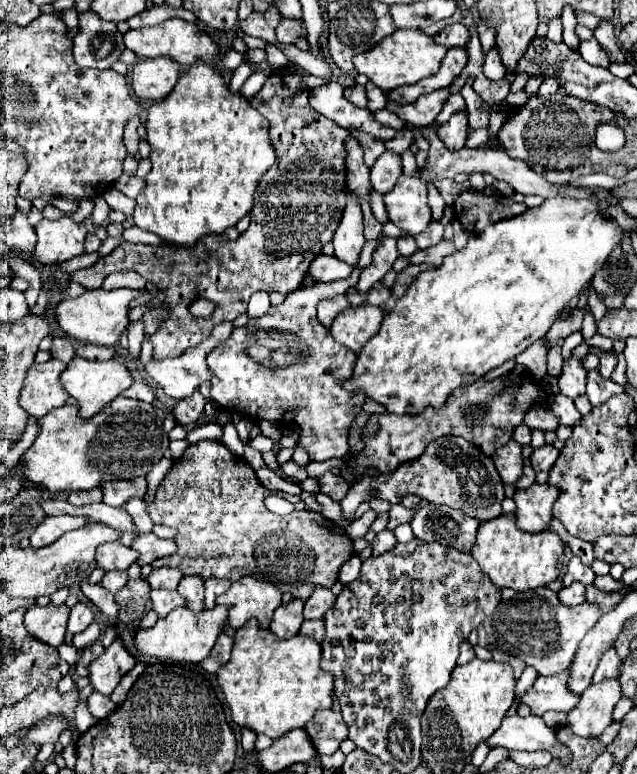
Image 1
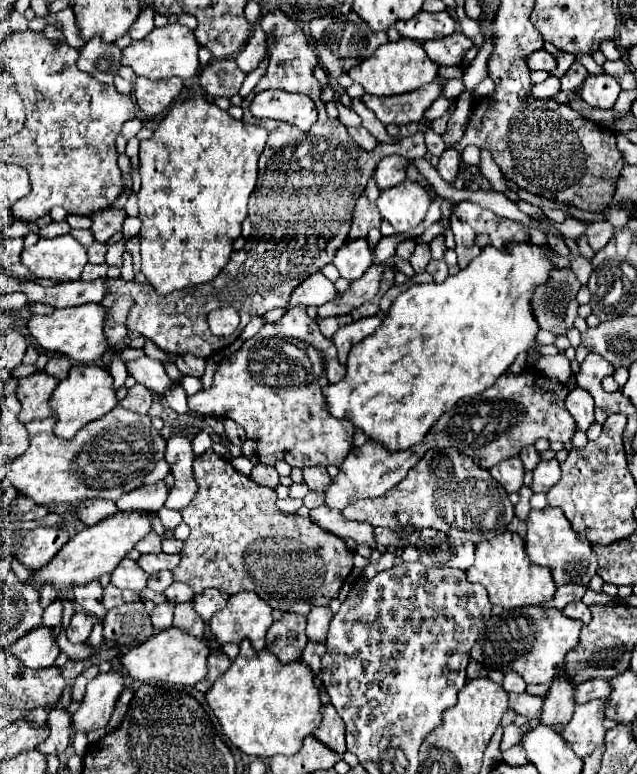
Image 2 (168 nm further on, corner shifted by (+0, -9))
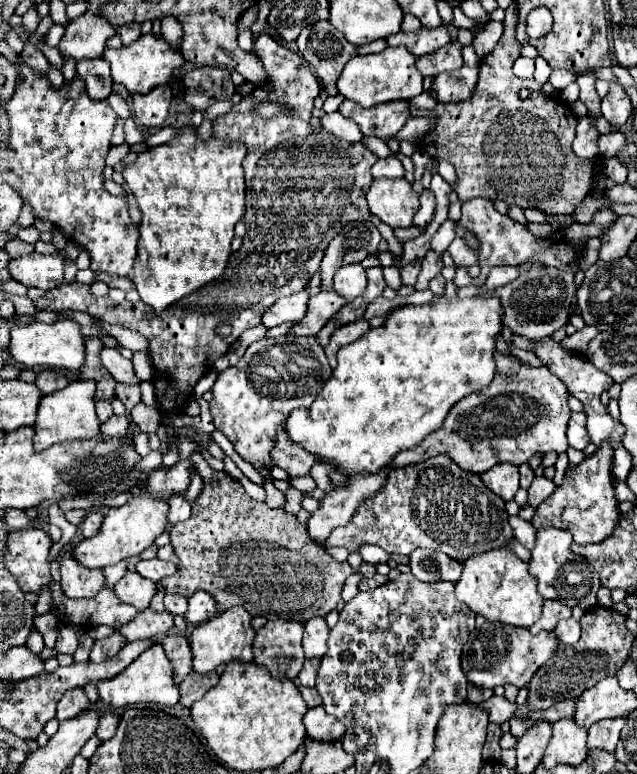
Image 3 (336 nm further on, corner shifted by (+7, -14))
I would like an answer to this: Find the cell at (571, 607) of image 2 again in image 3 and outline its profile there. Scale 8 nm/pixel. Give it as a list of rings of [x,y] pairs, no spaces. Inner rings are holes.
[[[575,618],[559,620],[559,624],[555,626],[553,632],[557,634],[559,644],[565,644],[565,646],[573,646],[581,636],[581,628],[579,628],[579,622]]]

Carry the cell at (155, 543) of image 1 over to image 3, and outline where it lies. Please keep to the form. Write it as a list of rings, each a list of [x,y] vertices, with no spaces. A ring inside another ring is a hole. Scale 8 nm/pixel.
[[[153,558],[153,560],[141,560],[137,564],[137,572],[143,576],[143,578],[149,578],[153,582],[159,582],[163,580],[165,576],[171,576],[177,572],[177,566],[173,562],[165,562],[165,560],[159,560],[159,558]]]

